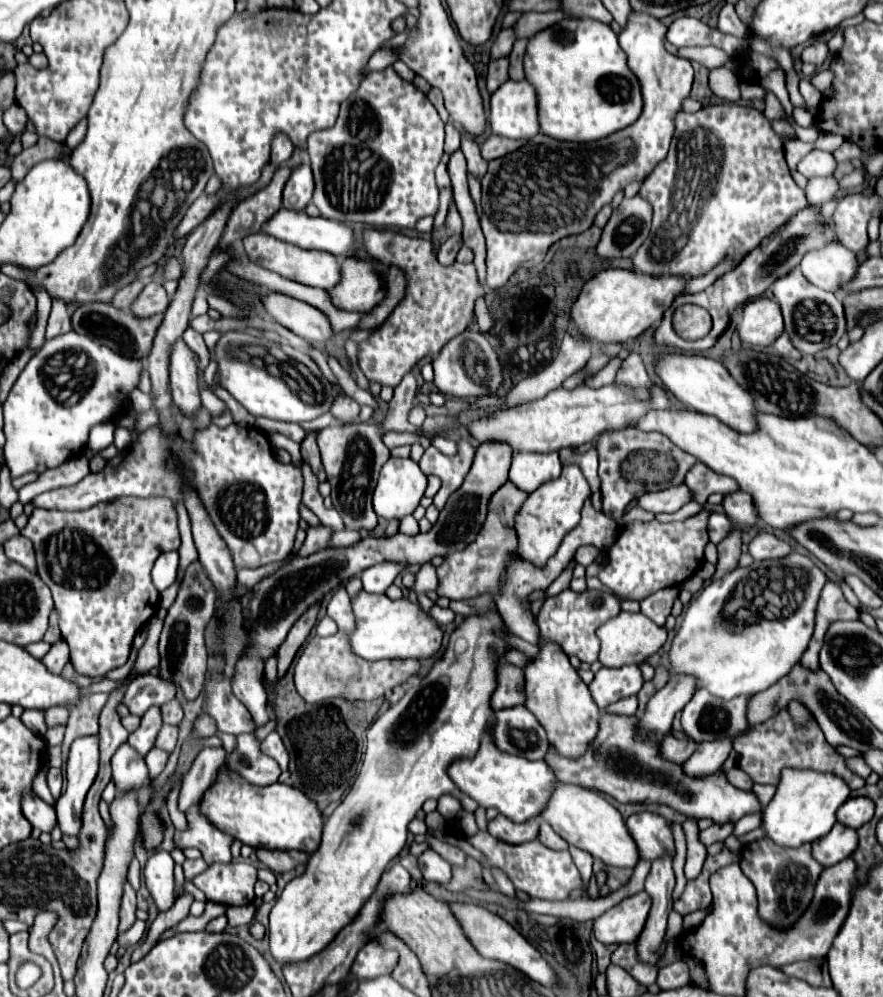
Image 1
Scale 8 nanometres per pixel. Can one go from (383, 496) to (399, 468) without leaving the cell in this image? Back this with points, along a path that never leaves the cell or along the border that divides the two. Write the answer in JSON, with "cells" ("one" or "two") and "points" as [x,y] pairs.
{"cells":"one","points":[[405,491]]}

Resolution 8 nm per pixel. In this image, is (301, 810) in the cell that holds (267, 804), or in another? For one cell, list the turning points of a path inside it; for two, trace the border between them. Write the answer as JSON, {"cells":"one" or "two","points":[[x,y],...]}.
{"cells":"one","points":[[284,812]]}

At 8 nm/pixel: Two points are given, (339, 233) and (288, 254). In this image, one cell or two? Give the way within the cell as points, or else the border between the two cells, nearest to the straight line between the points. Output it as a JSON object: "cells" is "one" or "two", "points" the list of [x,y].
{"cells":"two","points":[[261,232],[272,235],[272,237],[276,237],[280,241],[297,245],[302,249],[327,251],[341,259]]}

